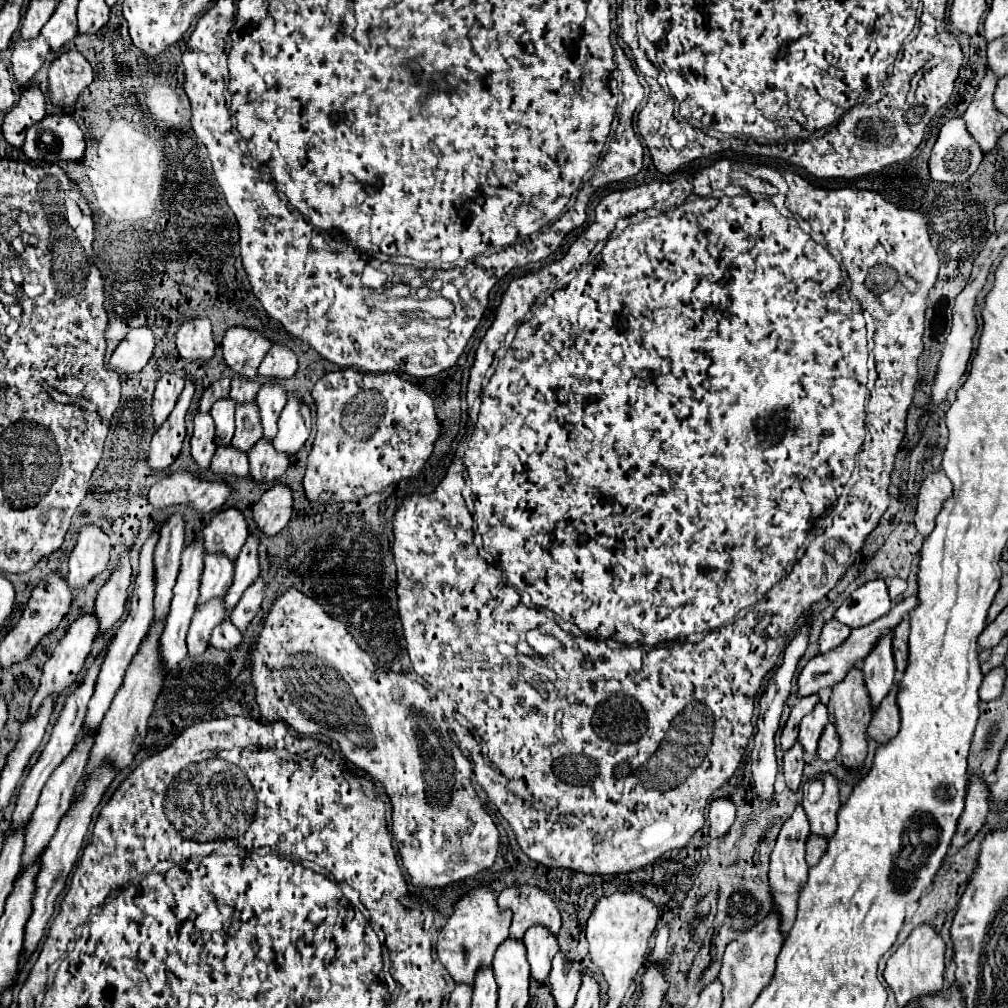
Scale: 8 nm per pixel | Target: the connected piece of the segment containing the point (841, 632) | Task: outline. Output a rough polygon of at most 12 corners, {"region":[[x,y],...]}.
{"region":[[830,619],[820,633],[820,653],[842,645],[850,627]]}

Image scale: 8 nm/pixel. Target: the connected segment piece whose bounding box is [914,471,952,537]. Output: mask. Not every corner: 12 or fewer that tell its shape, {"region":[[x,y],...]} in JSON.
{"region":[[942,471],[924,479],[914,525],[922,537],[932,533],[952,483]]}

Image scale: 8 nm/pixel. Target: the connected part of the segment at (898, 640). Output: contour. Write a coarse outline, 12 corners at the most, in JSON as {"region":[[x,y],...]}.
{"region":[[904,619],[894,629],[892,651],[896,669],[908,665],[908,631],[910,621]]}

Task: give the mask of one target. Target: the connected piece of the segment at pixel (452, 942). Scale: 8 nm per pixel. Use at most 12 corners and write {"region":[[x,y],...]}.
{"region":[[486,887],[464,895],[438,935],[450,977],[474,985],[508,939],[510,911]]}

